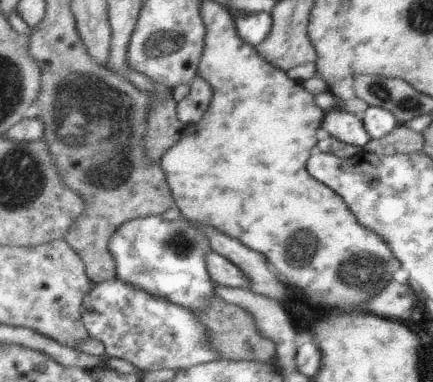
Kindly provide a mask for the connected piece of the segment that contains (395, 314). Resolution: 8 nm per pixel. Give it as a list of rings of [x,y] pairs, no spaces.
[[[392,281],[378,297],[368,303],[368,311],[388,319],[410,319],[412,307],[416,303],[416,295],[408,285]]]

